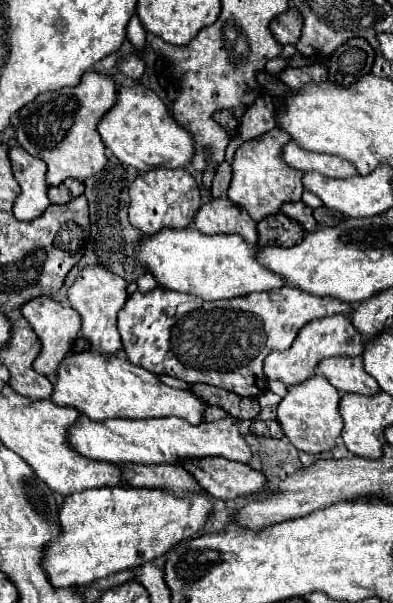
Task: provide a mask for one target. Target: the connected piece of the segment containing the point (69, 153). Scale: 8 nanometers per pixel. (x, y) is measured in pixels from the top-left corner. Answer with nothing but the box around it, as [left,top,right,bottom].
[17,72,117,186]

